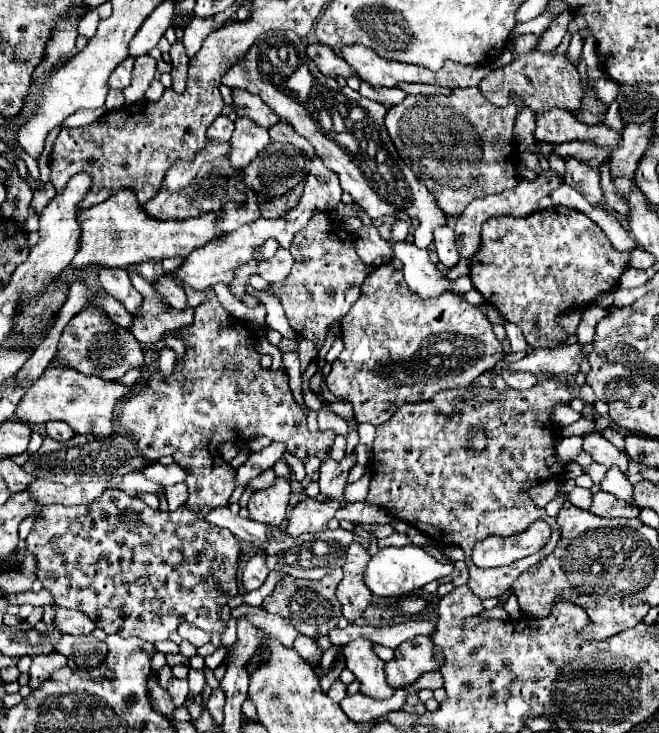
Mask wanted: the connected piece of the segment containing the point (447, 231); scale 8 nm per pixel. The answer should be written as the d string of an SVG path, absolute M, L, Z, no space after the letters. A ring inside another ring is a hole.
M443 225L443 227L437 227L433 235L435 235L435 251L439 255L439 261L445 267L455 265L461 257L459 257L457 249L455 249L455 233L453 233L453 229Z

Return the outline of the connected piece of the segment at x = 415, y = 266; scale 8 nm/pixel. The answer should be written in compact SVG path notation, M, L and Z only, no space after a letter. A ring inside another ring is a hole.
M395 243L393 245L395 257L403 263L403 273L405 273L405 283L409 285L415 295L429 299L433 295L441 295L443 291L455 291L457 295L467 293L473 289L473 283L467 275L451 279L447 273L439 271L435 263L429 259L427 249L419 249L415 243Z

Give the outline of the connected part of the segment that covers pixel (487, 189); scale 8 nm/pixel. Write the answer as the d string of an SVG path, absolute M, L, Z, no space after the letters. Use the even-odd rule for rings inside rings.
M469 87L469 89L453 89L449 97L407 95L399 105L387 109L385 127L401 159L419 175L419 181L423 181L423 185L435 195L439 207L447 215L459 217L473 199L507 191L519 183L517 173L519 157L513 145L515 117L517 117L515 103L509 103L507 107L495 107L493 103L483 99L483 93L477 87Z

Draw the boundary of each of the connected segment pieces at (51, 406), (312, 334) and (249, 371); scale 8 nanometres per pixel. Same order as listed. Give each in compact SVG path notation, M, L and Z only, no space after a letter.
M49 365L41 377L25 383L25 397L19 399L15 417L23 423L39 425L49 421L65 421L79 435L107 437L117 433L115 405L127 393L125 385L93 375L83 375L69 367Z
M329 213L313 215L307 227L295 233L291 255L295 263L287 279L271 283L265 291L281 301L293 331L299 337L309 339L317 347L321 347L327 335L327 327L343 319L353 303L359 299L361 283L367 277L369 265L365 265L357 255L355 235L351 235L343 227L343 221L331 219Z
M213 287L205 291L207 301L195 307L193 323L177 329L175 337L185 343L185 355L177 357L173 373L165 377L155 367L151 377L123 403L117 417L119 427L135 439L139 453L147 461L171 455L187 471L185 485L189 487L189 497L185 507L201 519L217 507L227 507L235 489L235 469L219 453L223 441L269 437L285 443L287 451L299 459L311 455L325 459L325 449L335 439L333 431L307 431L305 415L293 401L287 375L261 367L253 327L231 317L221 307Z

